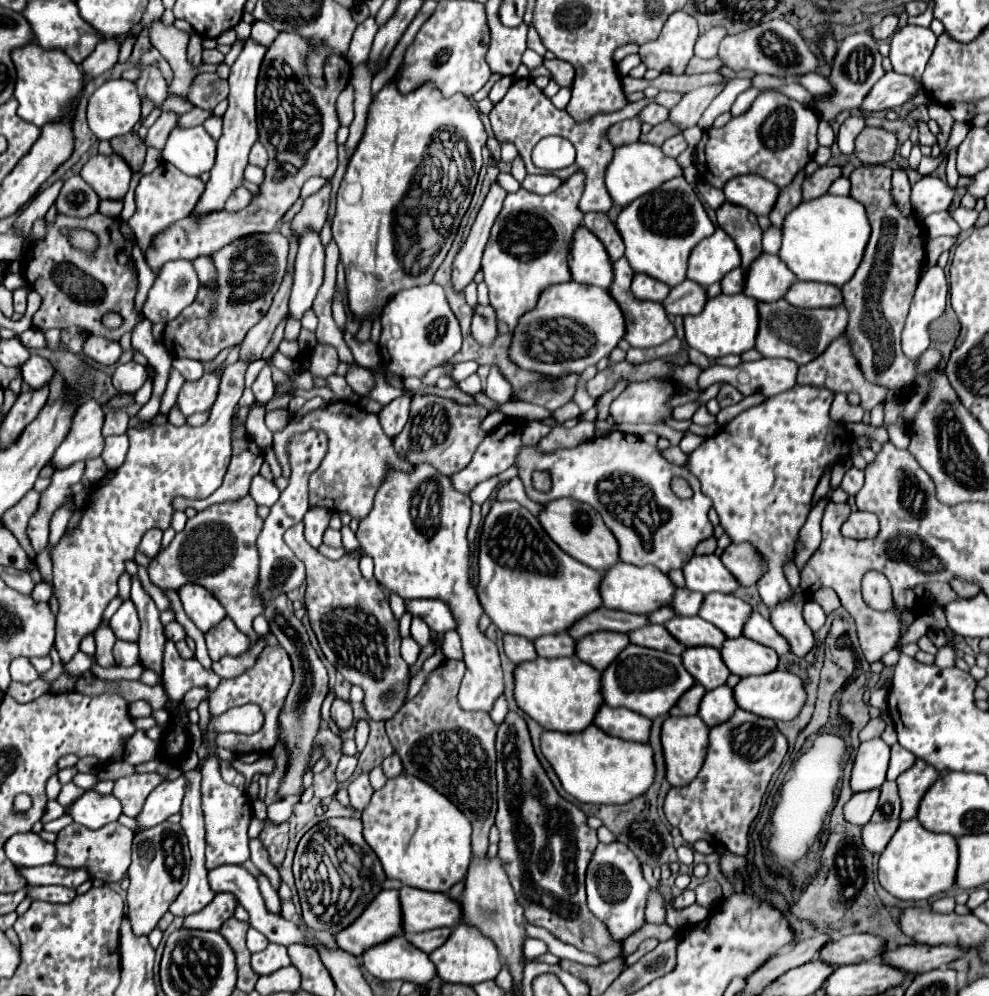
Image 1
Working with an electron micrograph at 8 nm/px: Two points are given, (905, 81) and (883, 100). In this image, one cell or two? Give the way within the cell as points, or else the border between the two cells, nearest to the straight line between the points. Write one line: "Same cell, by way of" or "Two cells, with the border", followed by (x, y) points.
Same cell, by way of (899, 95)

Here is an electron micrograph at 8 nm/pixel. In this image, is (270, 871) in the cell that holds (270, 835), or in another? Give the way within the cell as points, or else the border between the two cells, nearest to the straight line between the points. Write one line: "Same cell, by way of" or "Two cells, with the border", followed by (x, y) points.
Two cells, with the border (258, 838), (263, 843), (265, 850), (268, 852), (271, 864), (275, 866), (275, 868), (277, 868)

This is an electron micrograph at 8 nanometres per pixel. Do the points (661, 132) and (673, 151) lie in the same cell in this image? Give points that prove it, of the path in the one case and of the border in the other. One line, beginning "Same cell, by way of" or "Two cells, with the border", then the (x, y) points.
Two cells, with the border (661, 147), (665, 140), (668, 140), (669, 138), (671, 138), (671, 136), (676, 136), (678, 133), (681, 132)

